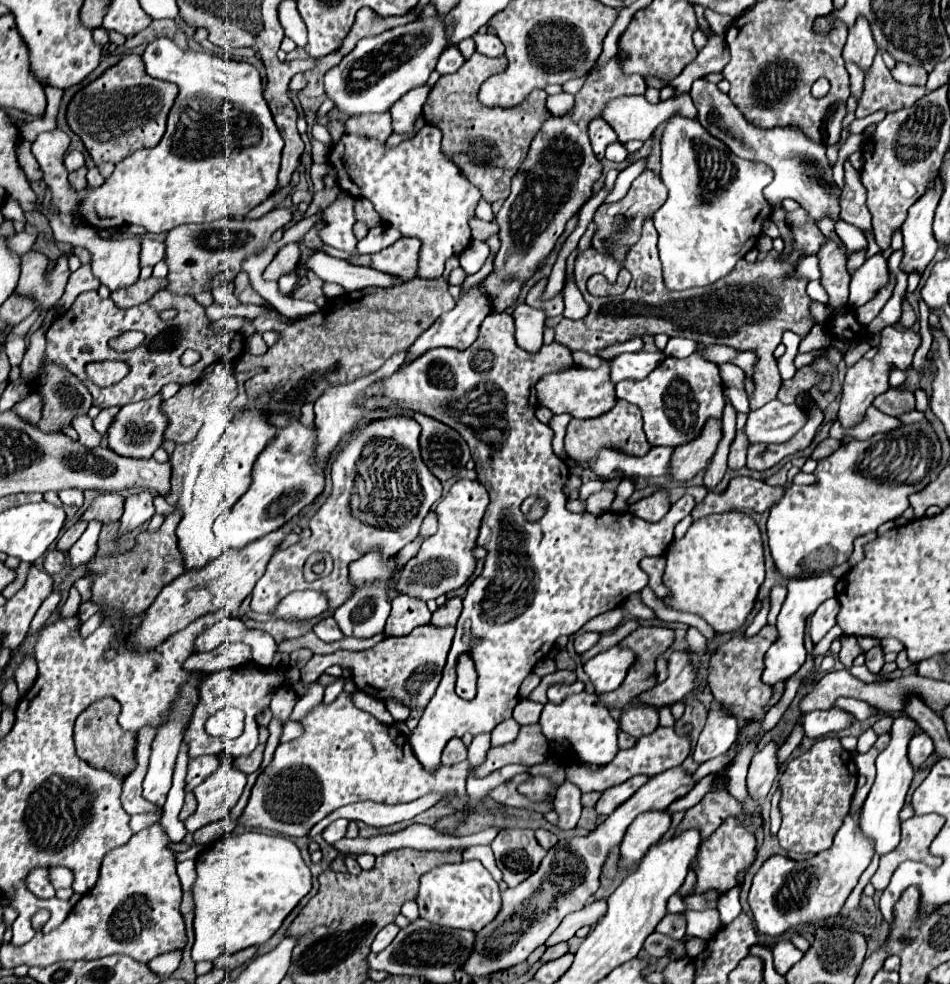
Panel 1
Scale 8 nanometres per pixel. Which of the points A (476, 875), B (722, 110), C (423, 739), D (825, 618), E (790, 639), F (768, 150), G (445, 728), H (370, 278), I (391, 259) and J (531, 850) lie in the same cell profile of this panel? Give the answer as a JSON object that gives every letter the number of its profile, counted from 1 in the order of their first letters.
{"A":1,"B":2,"C":3,"D":4,"E":5,"F":2,"G":3,"H":6,"I":7,"J":8}

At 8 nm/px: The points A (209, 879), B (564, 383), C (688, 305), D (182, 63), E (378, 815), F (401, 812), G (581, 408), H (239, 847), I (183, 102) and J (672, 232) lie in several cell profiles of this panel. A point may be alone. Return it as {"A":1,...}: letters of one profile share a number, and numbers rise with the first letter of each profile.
{"A":1,"B":2,"C":3,"D":4,"E":5,"F":5,"G":2,"H":1,"I":4,"J":6}

